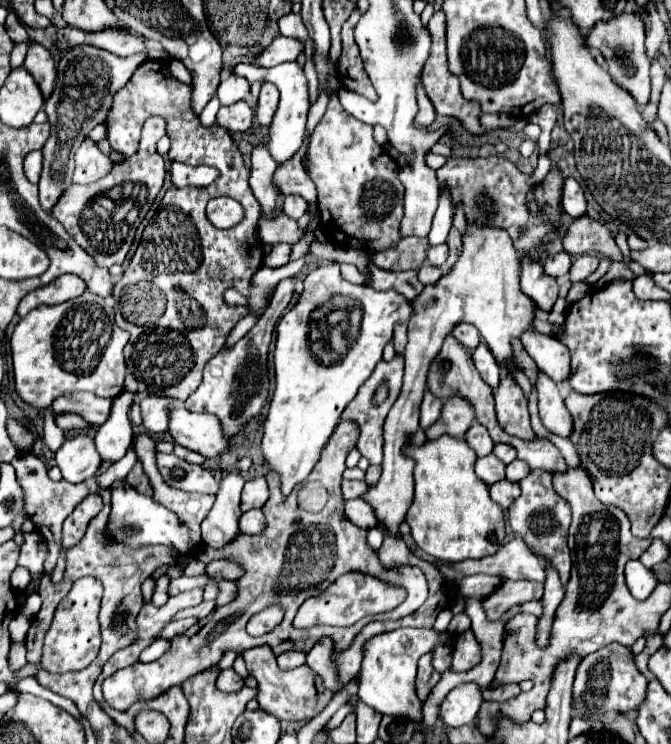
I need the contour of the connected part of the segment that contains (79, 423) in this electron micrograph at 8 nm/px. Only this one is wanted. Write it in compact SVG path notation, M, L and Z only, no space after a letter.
M52 410L52 416L54 416L54 422L62 428L62 430L76 430L76 428L80 428L80 430L98 430L98 424L88 424L88 422L84 422L82 418L78 418L76 414L56 414L54 410Z

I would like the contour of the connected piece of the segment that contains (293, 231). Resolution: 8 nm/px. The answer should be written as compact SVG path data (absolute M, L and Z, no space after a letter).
M284 212L276 214L274 218L260 218L256 224L256 234L260 238L262 244L280 244L280 242L288 242L288 244L296 244L304 230L298 228L296 220L288 218Z

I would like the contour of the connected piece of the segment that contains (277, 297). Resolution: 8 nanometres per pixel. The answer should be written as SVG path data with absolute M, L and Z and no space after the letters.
M286 278L276 286L274 298L272 298L268 310L264 312L264 316L256 322L256 326L240 342L236 342L234 348L220 350L220 354L216 354L216 358L212 358L208 362L208 366L204 368L202 384L184 402L186 408L192 412L214 414L220 420L226 438L236 436L240 432L240 428L244 426L244 422L250 422L254 416L258 416L268 398L268 388L270 388L268 364L266 364L268 362L268 346L270 346L276 322L280 320L280 316L284 314L286 306L292 300L294 288L296 288L296 278Z

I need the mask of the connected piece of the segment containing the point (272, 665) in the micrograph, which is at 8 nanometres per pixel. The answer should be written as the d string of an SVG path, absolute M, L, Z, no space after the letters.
M258 646L258 648L246 650L244 660L246 660L250 674L258 680L260 708L264 712L276 716L280 722L302 722L302 720L308 722L316 714L320 714L324 710L324 706L330 702L330 698L334 696L324 686L322 678L318 674L314 674L314 670L310 670L308 666L298 666L292 670L280 670L276 656L270 650L270 646Z

